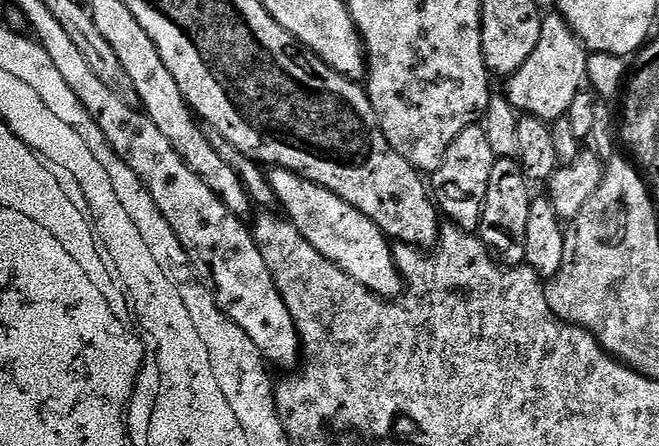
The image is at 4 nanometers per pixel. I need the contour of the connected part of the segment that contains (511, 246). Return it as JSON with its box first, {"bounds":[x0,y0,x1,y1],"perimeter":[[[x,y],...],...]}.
{"bounds":[478,159,534,268],"perimeter":[[[496,159],[486,186],[486,202],[478,235],[496,263],[505,268],[519,268],[526,258],[526,222],[534,199],[533,193],[528,193],[528,188],[530,181],[525,178],[519,159]]]}

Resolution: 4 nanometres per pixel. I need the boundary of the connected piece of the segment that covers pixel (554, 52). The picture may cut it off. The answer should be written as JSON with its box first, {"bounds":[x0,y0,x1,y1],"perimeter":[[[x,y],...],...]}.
{"bounds":[506,14,588,120],"perimeter":[[[559,14],[545,15],[542,19],[542,34],[538,46],[522,62],[513,76],[507,77],[506,95],[517,112],[525,116],[536,116],[540,120],[563,120],[570,110],[570,102],[586,84],[588,57],[583,44],[570,30],[570,26]]]}

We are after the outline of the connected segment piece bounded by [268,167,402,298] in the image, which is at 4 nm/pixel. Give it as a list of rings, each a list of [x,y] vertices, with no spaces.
[[[273,167],[268,172],[268,181],[276,195],[276,203],[282,209],[283,215],[291,220],[302,238],[318,250],[334,266],[338,266],[354,282],[366,286],[374,295],[381,298],[396,298],[402,292],[402,277],[396,269],[396,259],[392,257],[393,245],[389,237],[384,235],[362,210],[350,206],[338,194],[310,182],[299,176],[297,172],[291,172],[285,168]]]

